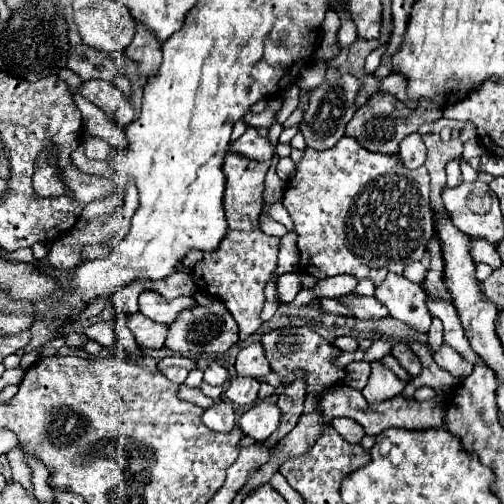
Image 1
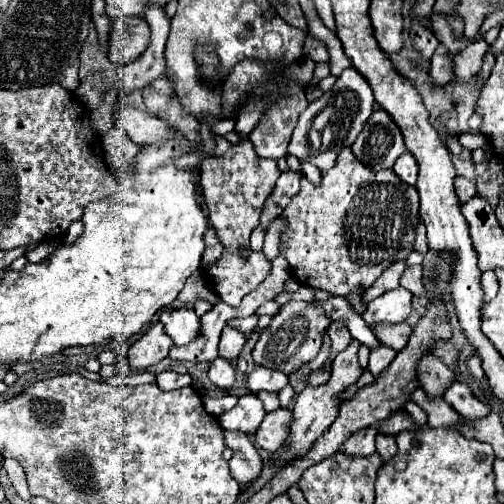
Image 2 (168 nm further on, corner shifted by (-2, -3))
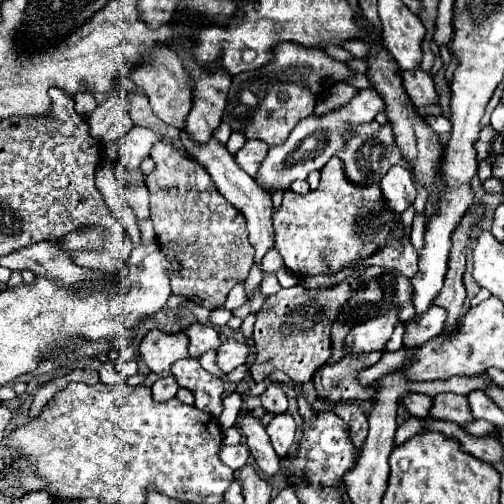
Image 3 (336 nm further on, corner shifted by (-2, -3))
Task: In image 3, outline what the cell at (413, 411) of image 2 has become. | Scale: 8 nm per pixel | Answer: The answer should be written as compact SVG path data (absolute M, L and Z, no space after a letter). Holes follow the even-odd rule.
M411 417L409 421L405 421L405 423L397 429L395 445L405 443L405 441L407 441L407 439L411 439L413 435L417 435L419 431L423 431L423 421L421 421L421 419L417 419L417 417Z

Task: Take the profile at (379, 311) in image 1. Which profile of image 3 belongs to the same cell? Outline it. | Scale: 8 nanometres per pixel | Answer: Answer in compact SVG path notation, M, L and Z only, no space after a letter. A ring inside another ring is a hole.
M433 305L417 321L405 323L405 337L403 337L405 347L417 347L417 345L427 343L431 337L435 337L443 331L445 321L447 321L447 311L439 305Z

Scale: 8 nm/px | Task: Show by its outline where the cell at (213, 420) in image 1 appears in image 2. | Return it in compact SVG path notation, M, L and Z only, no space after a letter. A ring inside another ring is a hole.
M223 431L223 437L225 437L225 445L233 451L233 457L229 461L231 475L239 483L255 481L261 475L263 461L253 441L245 433L231 433L231 431Z

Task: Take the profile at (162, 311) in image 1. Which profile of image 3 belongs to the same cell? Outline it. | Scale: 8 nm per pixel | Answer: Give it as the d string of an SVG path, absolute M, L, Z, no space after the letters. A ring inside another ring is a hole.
M189 325L185 329L191 345L189 345L189 355L199 359L201 355L205 355L207 351L217 351L217 347L221 345L219 333L211 327L211 325Z

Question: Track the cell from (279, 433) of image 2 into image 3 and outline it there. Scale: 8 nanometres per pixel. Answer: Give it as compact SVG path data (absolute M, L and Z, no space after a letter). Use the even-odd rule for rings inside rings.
M283 413L283 415L275 415L271 419L271 423L267 425L267 433L269 433L269 439L273 443L273 449L279 457L285 457L289 453L289 447L293 445L295 438L296 424L289 415L289 413Z

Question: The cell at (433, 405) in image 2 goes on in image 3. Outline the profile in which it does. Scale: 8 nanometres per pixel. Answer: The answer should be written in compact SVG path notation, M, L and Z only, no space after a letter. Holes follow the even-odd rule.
M473 421L471 425L465 425L465 431L477 435L477 437L485 437L487 433L491 433L491 423L489 421Z

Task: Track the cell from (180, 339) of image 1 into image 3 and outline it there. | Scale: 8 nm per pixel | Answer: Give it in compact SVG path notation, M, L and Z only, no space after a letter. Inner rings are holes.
M189 357L189 359L177 361L171 367L171 375L177 379L179 387L193 391L197 409L203 409L205 413L211 413L211 415L221 415L221 411L223 411L223 403L221 403L223 381L219 377L213 377L211 373L207 373L199 365L197 359Z

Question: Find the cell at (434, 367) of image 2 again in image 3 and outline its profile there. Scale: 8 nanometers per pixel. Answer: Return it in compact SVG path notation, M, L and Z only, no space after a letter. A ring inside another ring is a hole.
M437 395L433 399L433 409L431 409L431 417L433 419L445 419L445 421L455 421L461 427L465 427L467 423L475 421L471 417L471 407L467 405L467 397L465 395Z

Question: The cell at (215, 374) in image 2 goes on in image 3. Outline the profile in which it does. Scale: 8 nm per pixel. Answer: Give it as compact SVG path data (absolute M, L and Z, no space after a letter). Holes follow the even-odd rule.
M227 337L227 341L221 343L217 351L217 365L223 369L223 373L233 371L235 367L243 365L249 357L249 347L245 341L239 341L235 337Z

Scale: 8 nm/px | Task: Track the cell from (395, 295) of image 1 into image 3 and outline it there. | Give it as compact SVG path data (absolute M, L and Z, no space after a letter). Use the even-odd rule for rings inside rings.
M391 311L377 319L369 319L365 323L355 325L343 341L347 353L363 355L363 353L371 353L371 351L383 351L387 341L391 339L395 323L397 323L397 313Z

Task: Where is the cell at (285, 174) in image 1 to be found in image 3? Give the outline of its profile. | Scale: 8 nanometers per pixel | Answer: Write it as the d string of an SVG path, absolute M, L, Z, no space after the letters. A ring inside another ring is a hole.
M251 267L247 279L243 281L243 285L245 285L245 295L249 297L249 295L255 291L255 287L257 287L259 283L261 283L261 271L257 271L257 267Z

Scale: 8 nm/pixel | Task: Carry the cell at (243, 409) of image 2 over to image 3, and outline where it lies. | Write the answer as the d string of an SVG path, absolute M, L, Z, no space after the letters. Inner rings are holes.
M245 411L243 415L239 415L239 425L243 429L243 433L247 435L247 447L249 453L255 461L255 465L259 467L259 471L265 477L273 477L279 471L279 457L275 453L275 449L271 449L271 441L267 437L265 427L259 423L259 419L251 417L249 411Z

